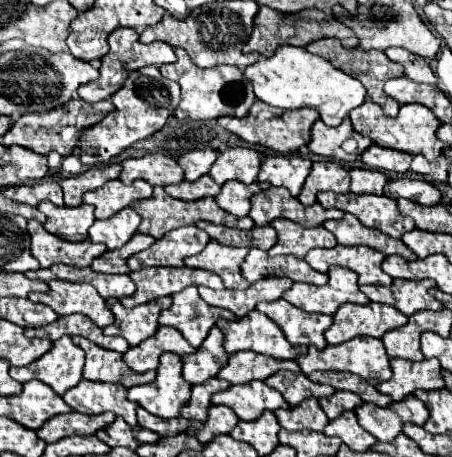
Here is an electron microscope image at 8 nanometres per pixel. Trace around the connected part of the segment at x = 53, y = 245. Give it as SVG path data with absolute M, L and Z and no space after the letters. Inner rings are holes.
M29 221L31 233L31 255L39 261L41 267L51 267L57 263L73 265L73 267L89 267L95 257L99 257L107 247L103 243L93 241L65 241L57 235L51 235L43 229L41 223Z

